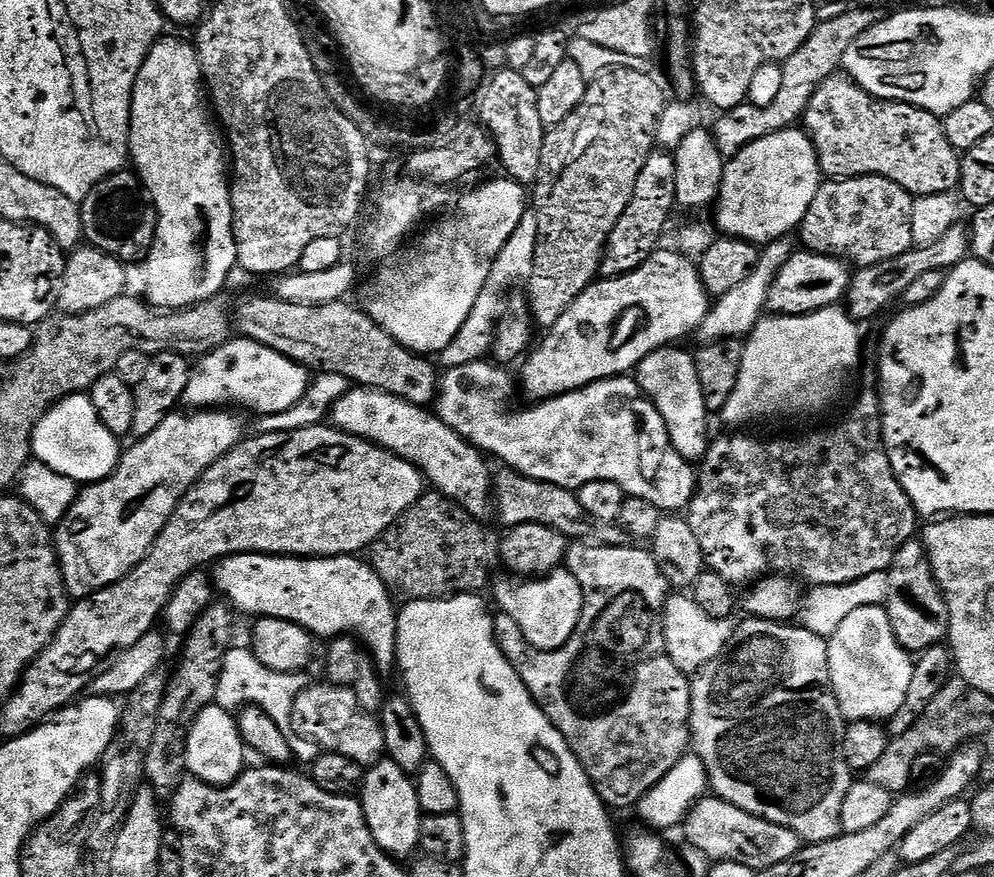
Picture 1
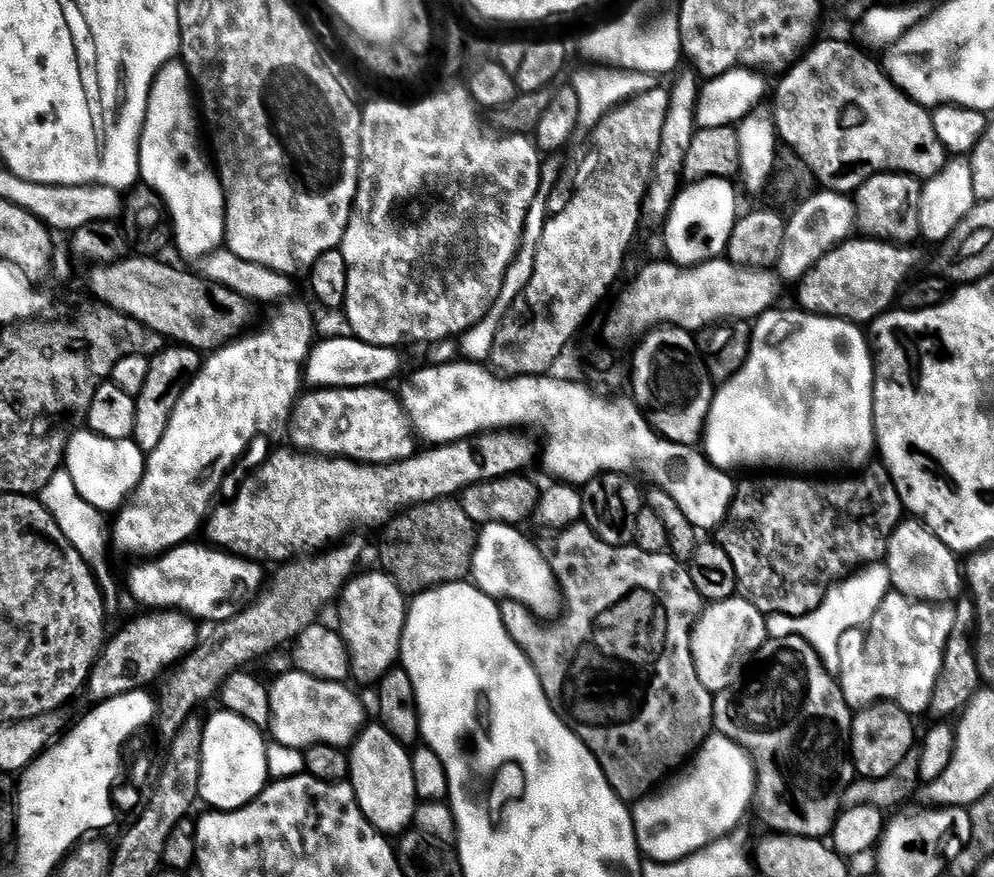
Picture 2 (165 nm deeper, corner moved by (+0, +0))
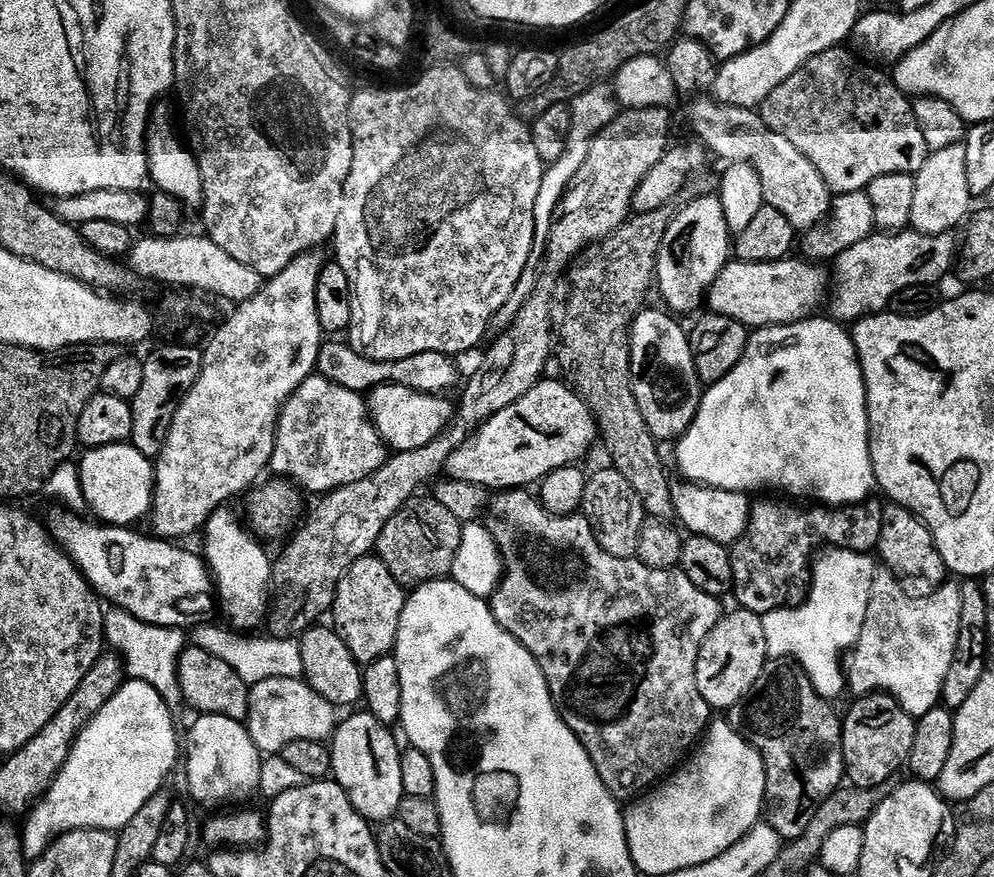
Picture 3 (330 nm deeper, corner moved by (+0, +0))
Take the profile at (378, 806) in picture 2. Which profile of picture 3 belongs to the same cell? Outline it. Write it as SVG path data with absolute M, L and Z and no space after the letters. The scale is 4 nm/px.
M361 710L349 720L341 719L330 737L332 749L331 775L346 790L350 802L369 822L391 820L400 811L405 798L402 782L402 748L396 745L396 736L389 725L377 716Z

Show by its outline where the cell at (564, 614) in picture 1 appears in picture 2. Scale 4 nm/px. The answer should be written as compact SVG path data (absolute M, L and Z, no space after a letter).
M485 524L479 529L476 537L476 549L472 555L471 583L483 590L488 596L497 602L513 600L540 622L552 622L561 615L562 593L560 583L552 573L552 564L549 557L544 556L536 549L536 544L528 536L520 533L519 527L511 524Z

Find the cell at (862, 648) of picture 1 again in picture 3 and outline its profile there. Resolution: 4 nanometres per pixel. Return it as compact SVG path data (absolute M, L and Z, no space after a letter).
M877 571L872 583L870 602L866 606L866 622L846 664L846 684L856 694L887 693L909 715L919 718L941 703L946 674L950 674L950 666L954 662L956 647L960 641L960 629L965 623L964 596L960 593L959 586L951 582L933 587L929 596L911 596L900 584L903 584L901 577L895 572Z

